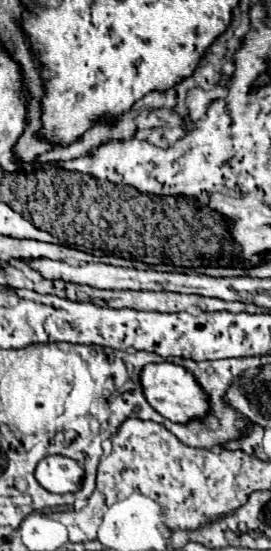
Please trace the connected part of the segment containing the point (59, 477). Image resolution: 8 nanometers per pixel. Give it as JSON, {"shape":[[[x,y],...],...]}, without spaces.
{"shape":[[[46,456],[36,468],[36,480],[54,494],[78,492],[84,480],[84,468],[66,456]]]}

